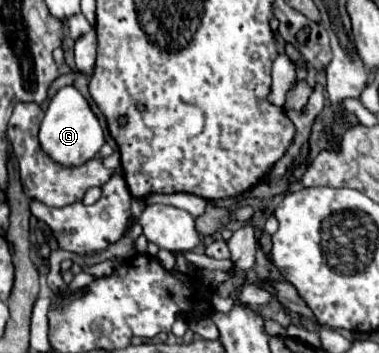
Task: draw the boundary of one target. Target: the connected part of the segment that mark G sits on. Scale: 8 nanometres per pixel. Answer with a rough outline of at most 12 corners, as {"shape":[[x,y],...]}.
{"shape":[[71,85],[49,101],[43,151],[83,165],[105,143],[97,115]]}

